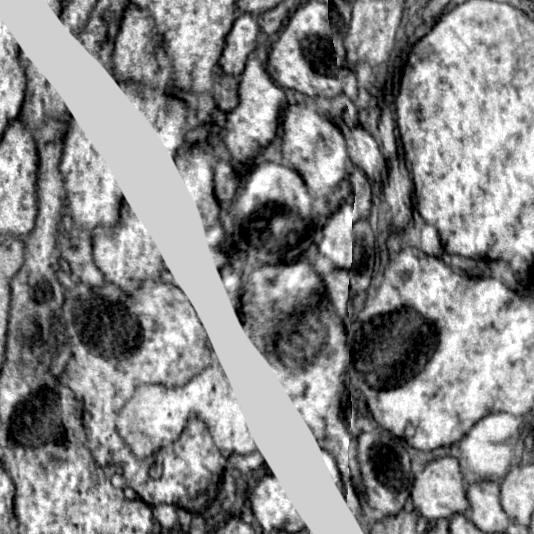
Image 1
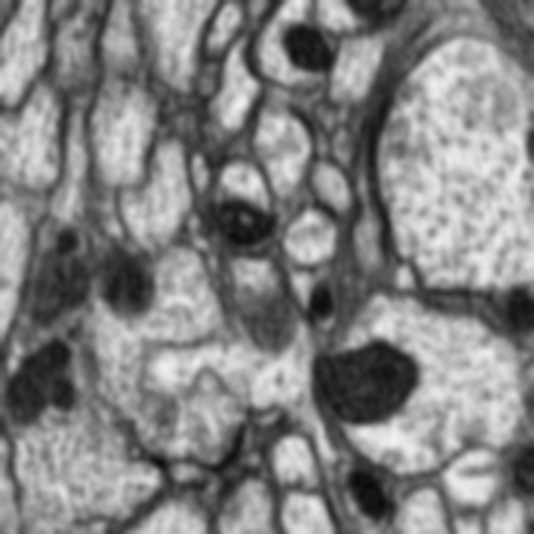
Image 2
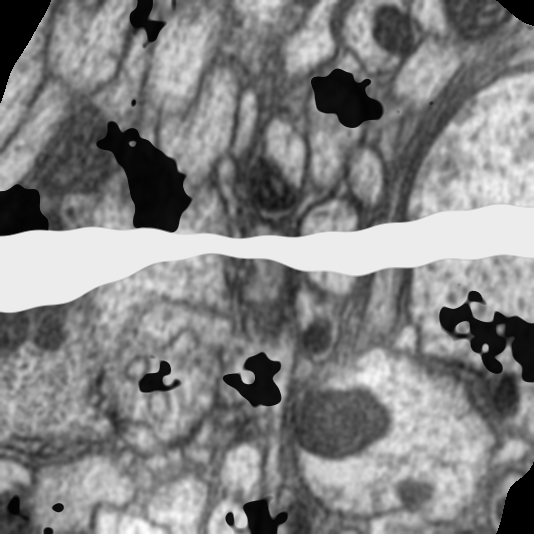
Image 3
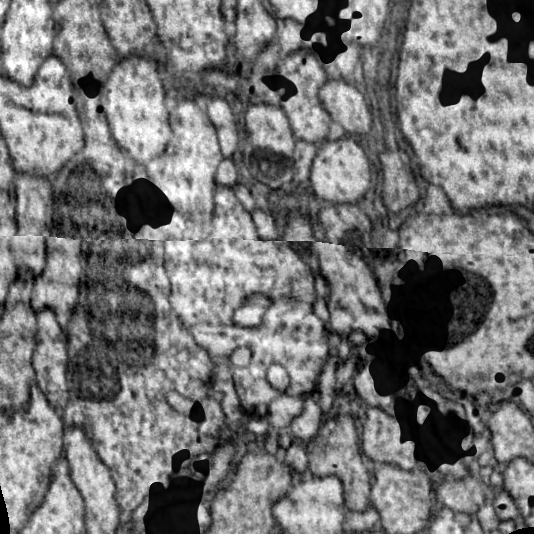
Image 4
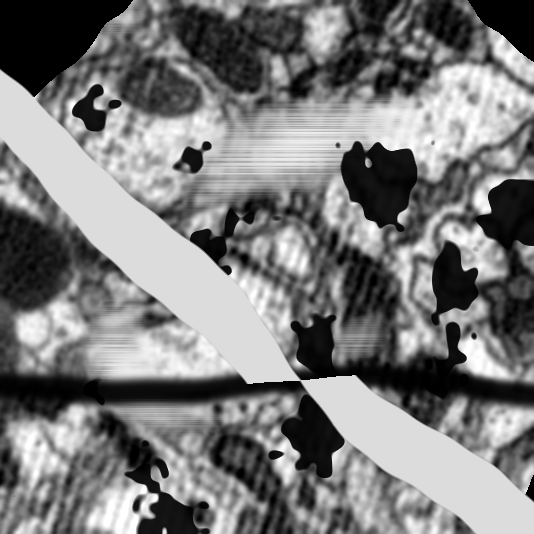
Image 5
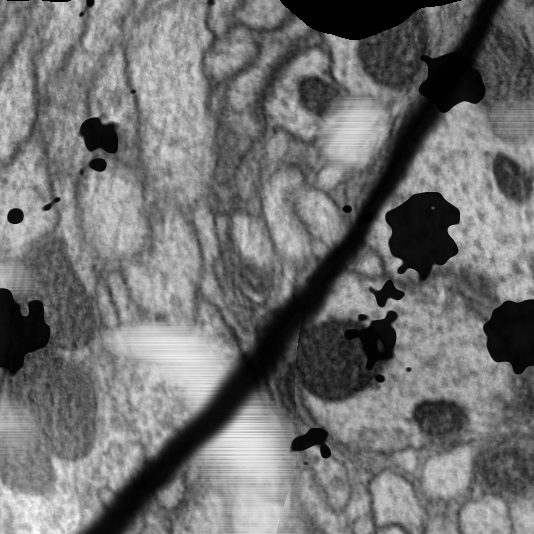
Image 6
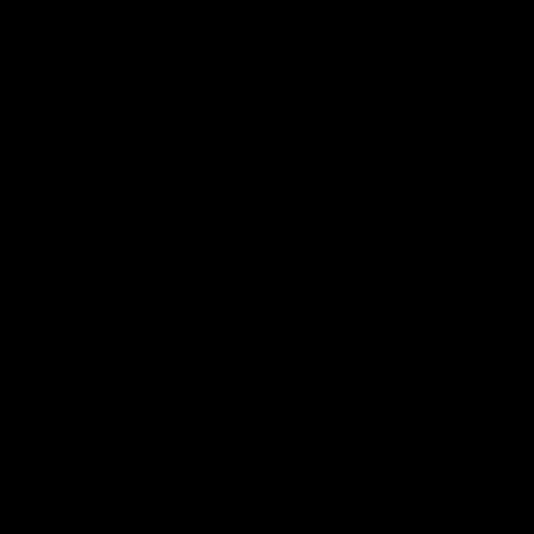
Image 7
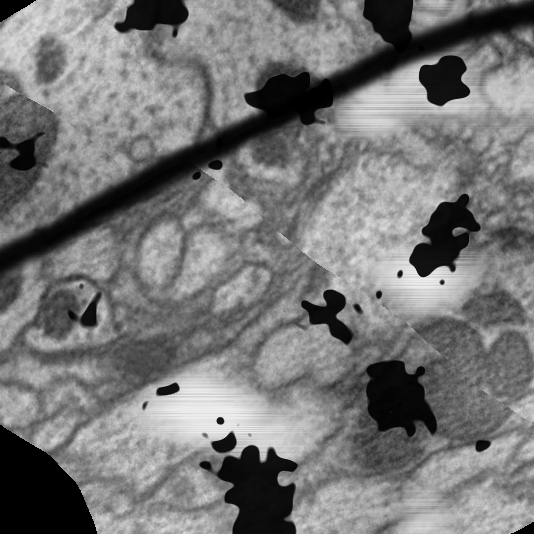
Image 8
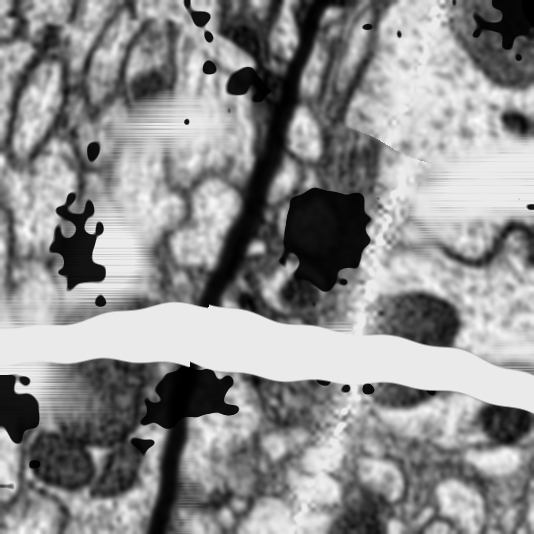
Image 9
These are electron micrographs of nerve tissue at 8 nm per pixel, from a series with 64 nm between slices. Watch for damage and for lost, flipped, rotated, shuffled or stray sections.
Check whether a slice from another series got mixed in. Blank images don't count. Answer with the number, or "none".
5

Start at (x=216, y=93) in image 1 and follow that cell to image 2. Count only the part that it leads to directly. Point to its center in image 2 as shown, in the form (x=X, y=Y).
(x=207, y=83)

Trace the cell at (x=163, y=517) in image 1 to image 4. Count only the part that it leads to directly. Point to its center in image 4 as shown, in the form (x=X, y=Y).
(x=282, y=411)

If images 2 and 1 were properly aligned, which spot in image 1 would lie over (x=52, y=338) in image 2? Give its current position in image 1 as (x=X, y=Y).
(x=40, y=383)

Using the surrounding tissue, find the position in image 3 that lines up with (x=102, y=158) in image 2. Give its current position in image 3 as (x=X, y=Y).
(x=161, y=62)

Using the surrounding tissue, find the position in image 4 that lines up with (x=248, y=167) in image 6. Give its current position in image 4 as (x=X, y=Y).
(x=265, y=64)

